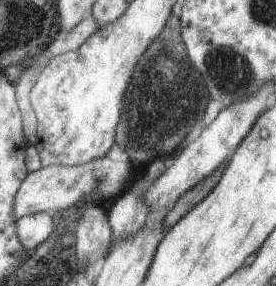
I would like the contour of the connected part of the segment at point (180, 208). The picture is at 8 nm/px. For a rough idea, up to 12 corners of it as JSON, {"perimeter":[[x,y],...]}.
{"perimeter":[[226,164],[187,190],[165,216],[165,229],[179,221],[218,184]]}

